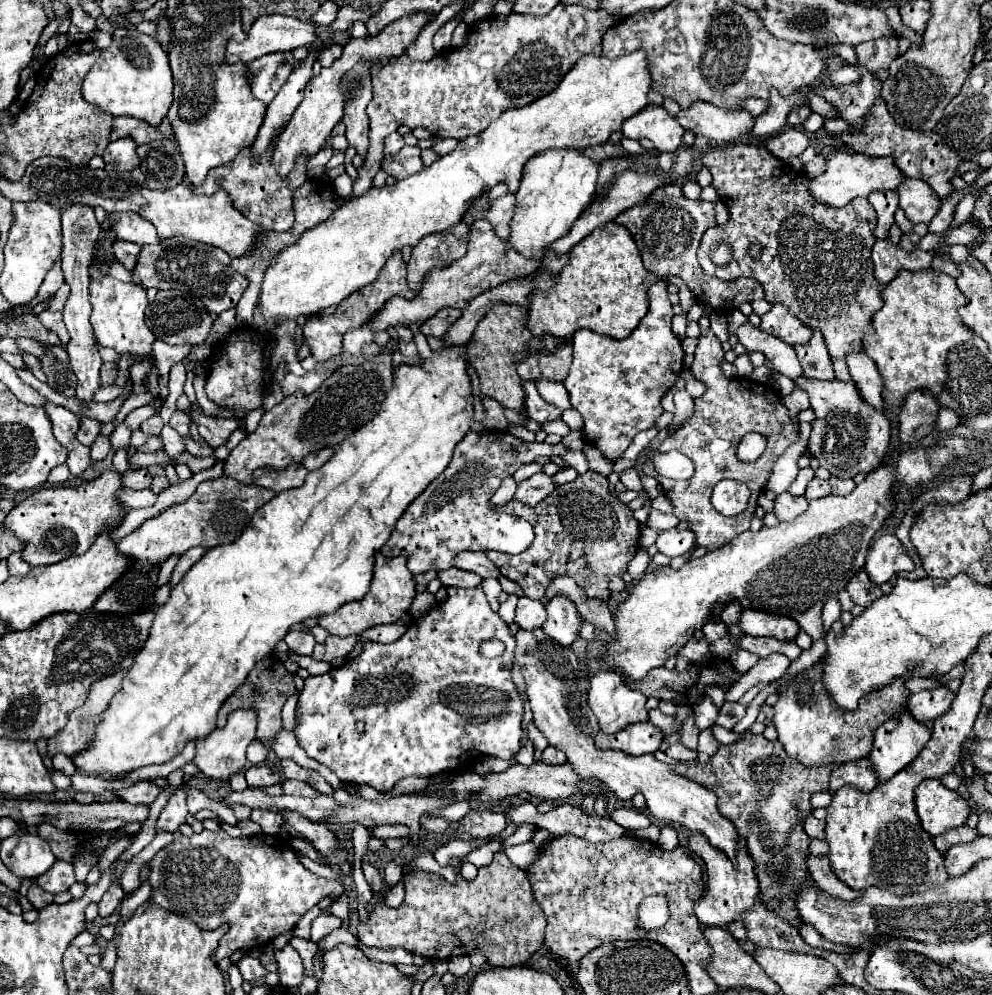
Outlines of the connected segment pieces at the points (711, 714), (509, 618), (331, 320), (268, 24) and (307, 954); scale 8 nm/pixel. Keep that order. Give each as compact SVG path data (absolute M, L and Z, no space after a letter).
M707 695L707 697L701 697L695 705L693 705L693 713L695 713L695 727L697 729L709 729L715 721L717 721L717 715L719 715L719 707L713 703L713 699Z
M511 595L505 603L501 603L501 607L499 607L499 615L511 625L513 621L515 621L515 605L517 605L517 595Z
M395 251L387 259L387 265L381 269L379 277L373 283L369 283L369 285L361 287L361 291L355 291L353 295L349 295L349 299L345 299L341 305L337 305L335 313L309 319L305 323L305 327L303 327L303 335L305 335L307 345L311 347L311 355L317 361L325 361L325 359L331 359L331 357L339 355L341 353L341 347L343 347L343 335L345 335L347 329L359 327L361 323L365 323L365 319L369 319L377 309L381 309L383 303L387 299L391 299L393 295L401 295L405 299L413 299L415 297L415 291L409 289L409 285L405 281L405 273L407 273L407 265L403 261L403 255L401 255L401 251Z
M261 15L253 21L245 41L227 41L227 49L225 49L225 63L249 63L253 59L259 59L267 53L273 51L291 51L295 47L309 47L315 41L315 31L313 31L313 23L303 23L295 17L285 17L285 15Z
M293 937L289 944L299 952L305 969L311 971L313 969L313 959L318 949L317 944L299 937Z

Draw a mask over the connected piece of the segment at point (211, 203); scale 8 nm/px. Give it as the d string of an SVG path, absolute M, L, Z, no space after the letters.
M179 183L177 187L165 191L151 191L143 185L139 191L147 201L145 207L141 207L139 215L157 227L159 239L183 235L187 239L219 247L231 257L241 257L251 251L253 239L257 231L261 231L259 225L251 223L239 211L233 209L233 201L225 191L217 191L213 195L197 195L187 183Z

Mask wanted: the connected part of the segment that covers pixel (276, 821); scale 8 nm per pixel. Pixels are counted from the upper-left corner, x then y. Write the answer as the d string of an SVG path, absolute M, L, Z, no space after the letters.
M253 809L251 813L251 821L259 823L263 833L267 835L277 835L277 829L283 823L283 817L279 813L271 813L271 811L263 811L263 809Z

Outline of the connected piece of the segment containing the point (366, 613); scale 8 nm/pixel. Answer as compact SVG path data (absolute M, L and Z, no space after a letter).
M377 553L375 555L375 573L373 573L369 593L359 601L341 605L331 615L319 617L319 625L337 637L359 635L359 633L363 633L375 625L395 623L411 607L413 599L415 599L415 581L413 581L413 573L407 569L407 559L405 557L387 559L381 553Z

